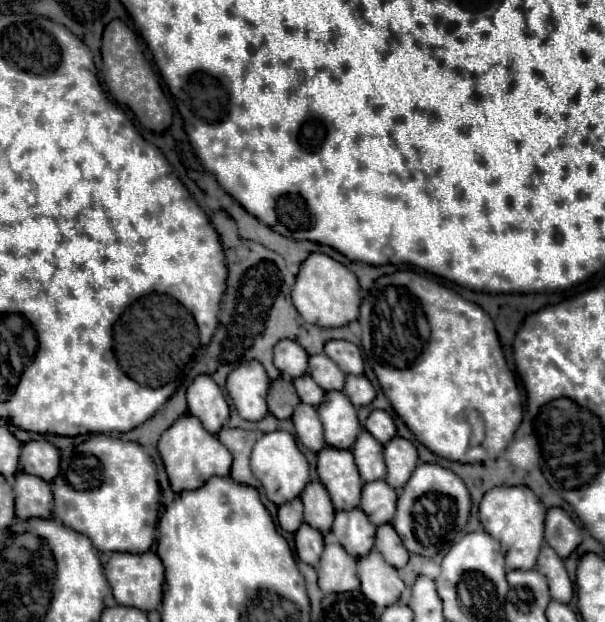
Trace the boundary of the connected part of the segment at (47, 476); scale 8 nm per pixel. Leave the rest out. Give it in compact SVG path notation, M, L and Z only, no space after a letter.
M46 440L26 442L20 454L20 468L32 476L52 482L60 472L60 451Z

